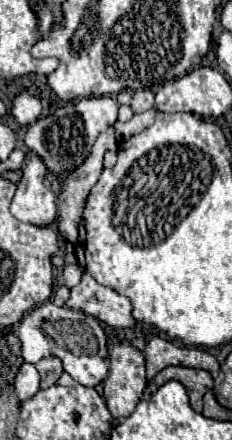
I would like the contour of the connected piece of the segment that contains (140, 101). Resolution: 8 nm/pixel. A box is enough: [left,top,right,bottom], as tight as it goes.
[132,89,154,113]

